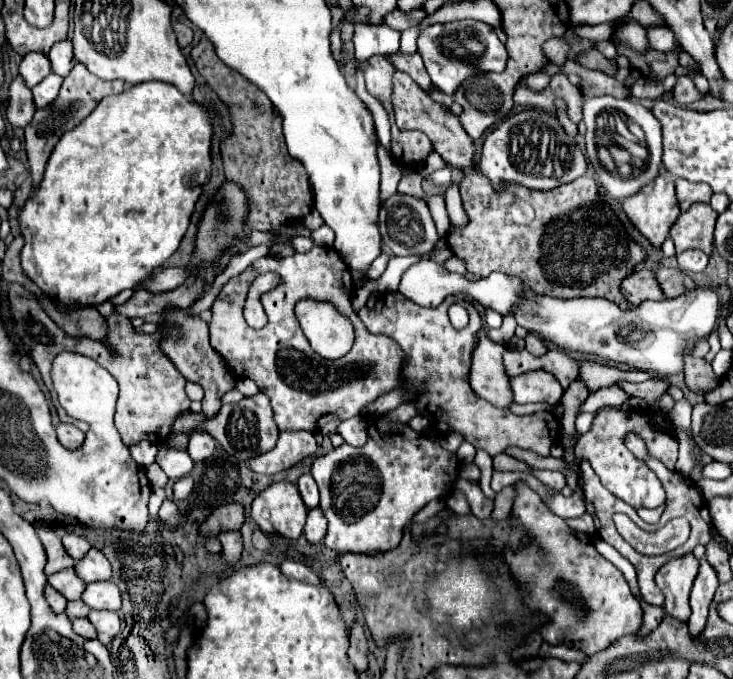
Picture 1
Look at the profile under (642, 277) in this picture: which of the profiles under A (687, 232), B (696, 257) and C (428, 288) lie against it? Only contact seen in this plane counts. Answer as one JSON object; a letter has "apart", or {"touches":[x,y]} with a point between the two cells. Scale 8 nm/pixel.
{"A":"apart","B":"apart","C":{"touches":[648,299]}}

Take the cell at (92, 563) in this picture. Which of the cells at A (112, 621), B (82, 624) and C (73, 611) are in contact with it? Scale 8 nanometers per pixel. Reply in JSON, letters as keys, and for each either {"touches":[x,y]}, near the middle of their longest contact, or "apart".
{"A":"apart","B":"apart","C":"apart"}

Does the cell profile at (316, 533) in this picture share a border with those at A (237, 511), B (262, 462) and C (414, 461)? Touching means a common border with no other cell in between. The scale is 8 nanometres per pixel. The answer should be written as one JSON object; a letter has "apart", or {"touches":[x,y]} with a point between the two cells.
{"A":"apart","B":"apart","C":{"touches":[327,523]}}

